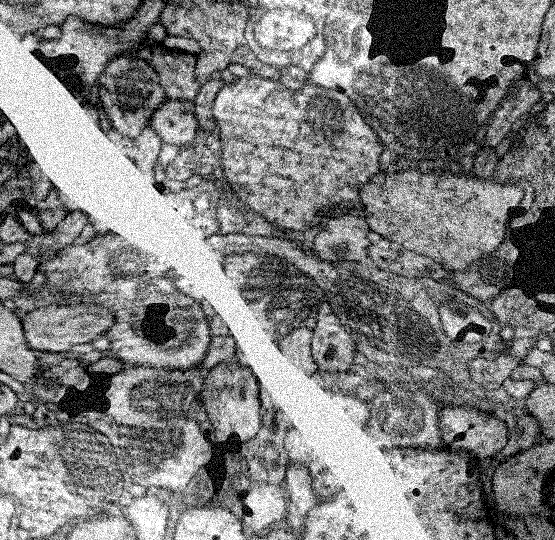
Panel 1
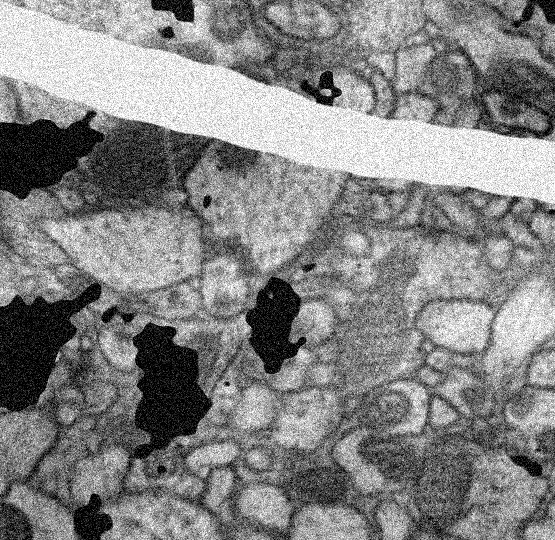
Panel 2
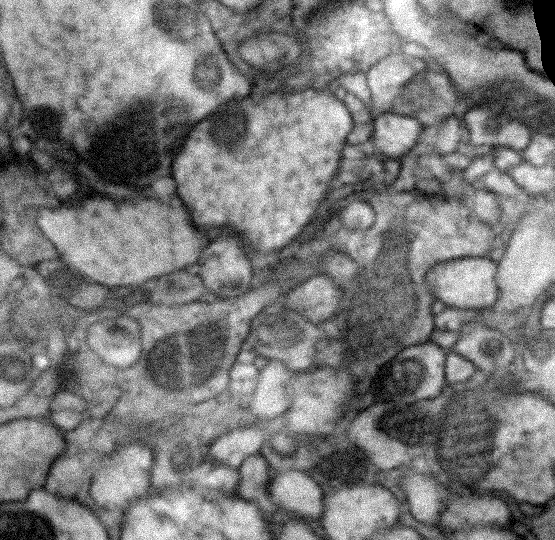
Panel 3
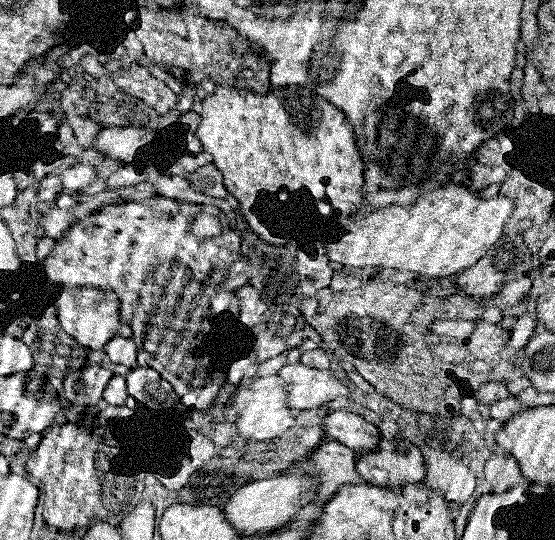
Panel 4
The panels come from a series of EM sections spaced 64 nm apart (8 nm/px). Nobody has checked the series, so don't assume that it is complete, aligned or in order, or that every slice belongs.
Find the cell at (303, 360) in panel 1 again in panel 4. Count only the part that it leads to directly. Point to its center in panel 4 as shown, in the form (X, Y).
(310, 388)

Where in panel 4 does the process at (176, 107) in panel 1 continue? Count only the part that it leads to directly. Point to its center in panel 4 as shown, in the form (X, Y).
(126, 146)

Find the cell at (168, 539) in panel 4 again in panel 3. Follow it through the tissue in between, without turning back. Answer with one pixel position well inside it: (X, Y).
(352, 514)

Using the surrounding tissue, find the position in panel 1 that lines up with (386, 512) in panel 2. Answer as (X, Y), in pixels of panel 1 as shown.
(155, 508)

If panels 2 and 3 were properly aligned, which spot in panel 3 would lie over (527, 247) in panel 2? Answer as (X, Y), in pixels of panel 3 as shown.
(515, 199)

